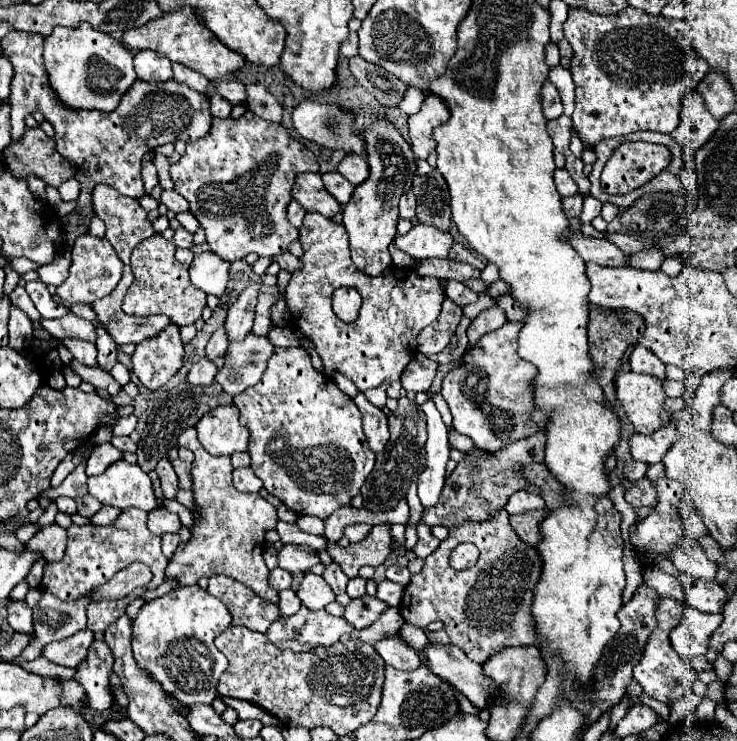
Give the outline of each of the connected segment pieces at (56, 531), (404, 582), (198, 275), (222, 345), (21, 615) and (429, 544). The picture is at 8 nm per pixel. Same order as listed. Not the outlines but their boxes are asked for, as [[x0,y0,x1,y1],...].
[[25,523,66,561],[386,565,411,587],[190,253,228,297],[206,327,226,361],[8,601,34,633],[414,523,438,557]]

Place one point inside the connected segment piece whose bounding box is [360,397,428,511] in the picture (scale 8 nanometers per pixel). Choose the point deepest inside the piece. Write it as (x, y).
(398, 467)

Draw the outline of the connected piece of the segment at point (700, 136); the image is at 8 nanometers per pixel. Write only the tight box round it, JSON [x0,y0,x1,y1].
[672,91,718,151]

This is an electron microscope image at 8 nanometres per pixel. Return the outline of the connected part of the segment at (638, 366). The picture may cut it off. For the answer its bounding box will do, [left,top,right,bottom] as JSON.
[630,345,664,379]

